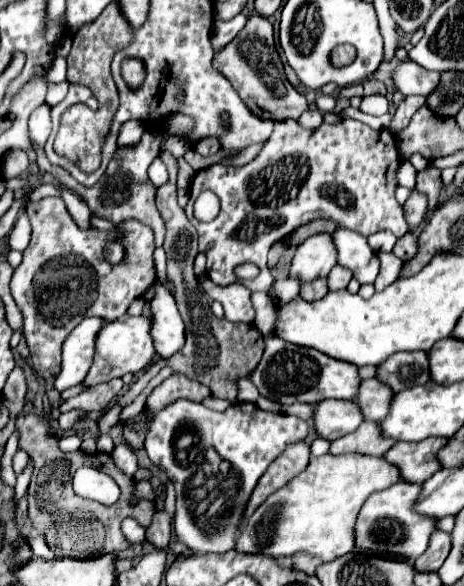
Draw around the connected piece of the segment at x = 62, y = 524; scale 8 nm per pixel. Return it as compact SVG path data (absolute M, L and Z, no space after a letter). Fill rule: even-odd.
M18 414L16 428L20 430L20 448L28 452L34 460L34 474L28 488L28 516L32 520L32 526L44 536L50 538L48 544L60 558L96 558L108 552L120 552L130 546L126 536L120 530L120 522L128 516L136 518L144 528L150 526L152 516L156 512L154 500L142 500L136 506L130 506L128 500L132 496L132 480L126 478L118 468L114 468L110 462L112 458L108 454L92 454L86 456L84 452L62 452L58 448L58 438L48 434L50 424L46 418L34 416L34 414ZM80 466L96 466L104 474L112 476L114 482L120 486L122 494L120 500L112 506L104 506L100 502L80 498L72 490L72 476Z

